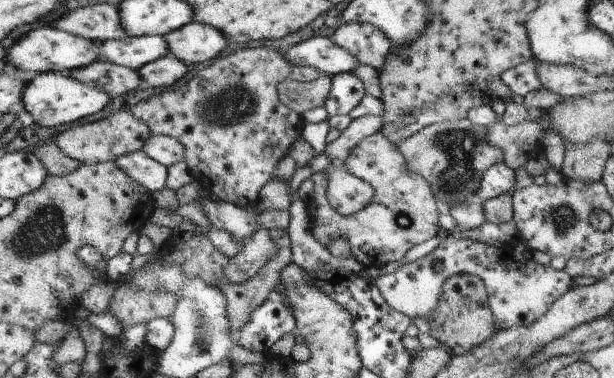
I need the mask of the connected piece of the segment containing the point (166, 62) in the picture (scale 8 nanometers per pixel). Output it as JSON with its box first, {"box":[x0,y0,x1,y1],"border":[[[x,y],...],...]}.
{"box":[138,54,191,88],"border":[[[170,54],[145,64],[138,70],[142,74],[142,86],[148,88],[168,88],[174,86],[180,78],[184,78],[191,69],[185,62]]]}

